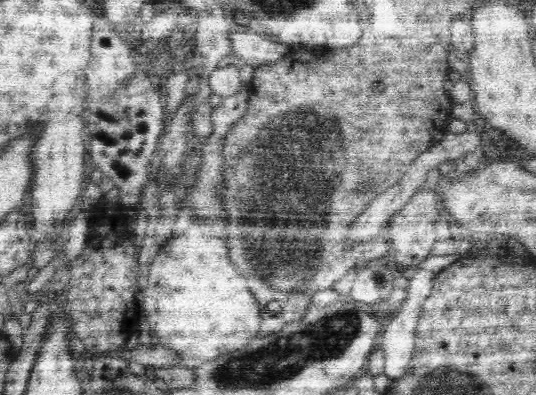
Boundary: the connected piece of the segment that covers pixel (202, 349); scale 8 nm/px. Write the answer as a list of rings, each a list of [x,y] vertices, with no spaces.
[[[193,222],[181,235],[173,236],[164,243],[151,263],[148,277],[147,288],[143,290],[144,299],[139,304],[140,312],[149,322],[155,343],[175,351],[184,367],[194,369],[204,362],[248,346],[257,337],[261,326],[259,302],[247,288],[247,280],[231,262],[225,238],[215,236],[208,226]]]

